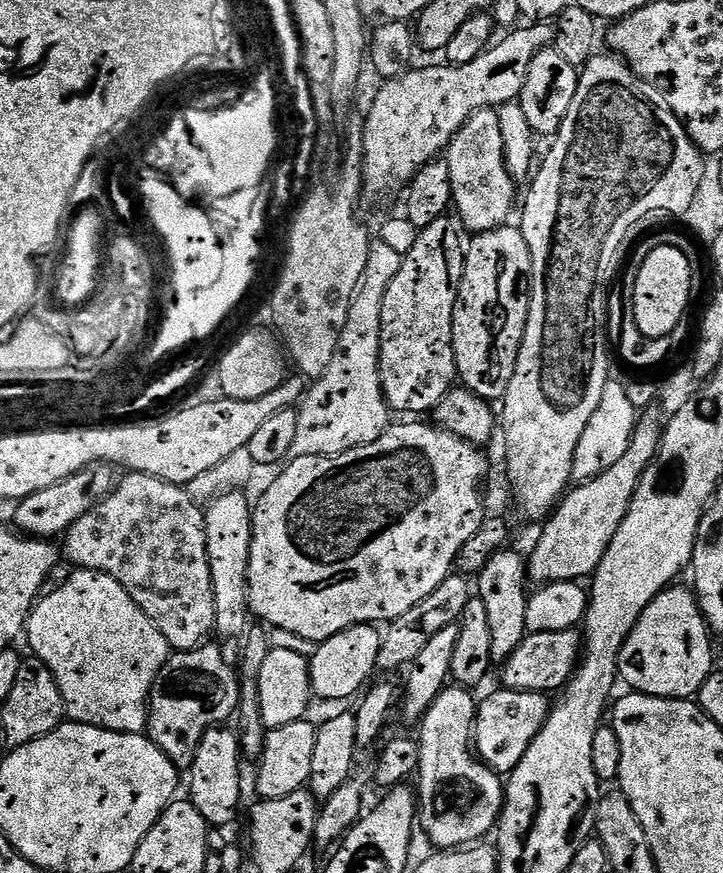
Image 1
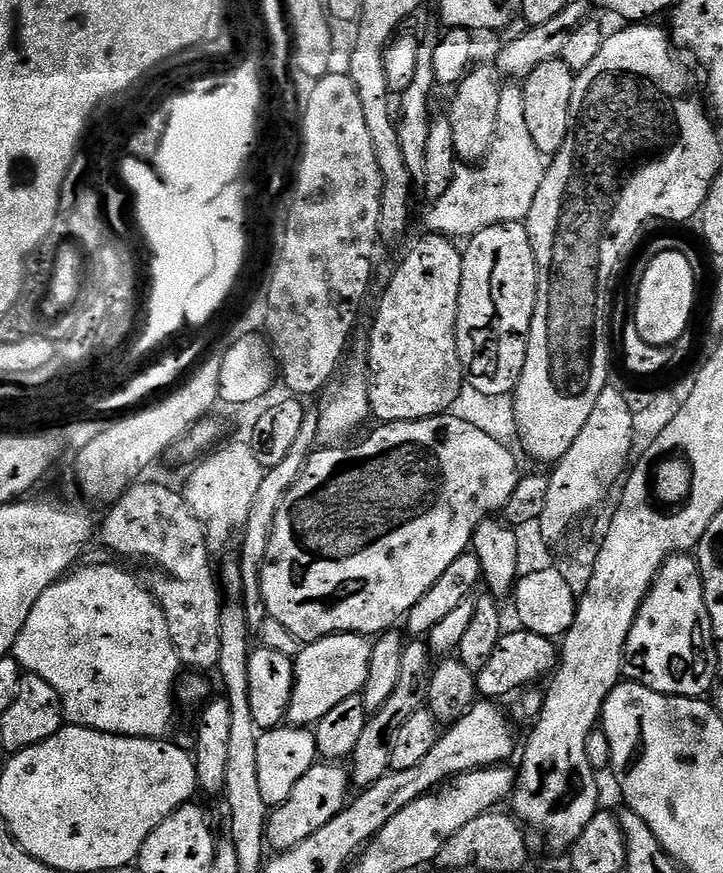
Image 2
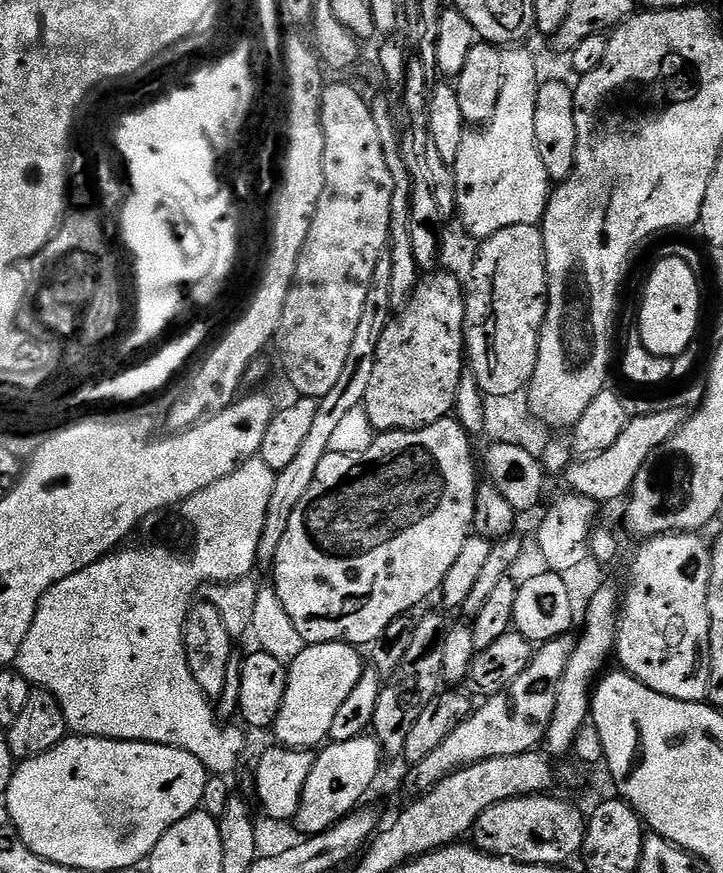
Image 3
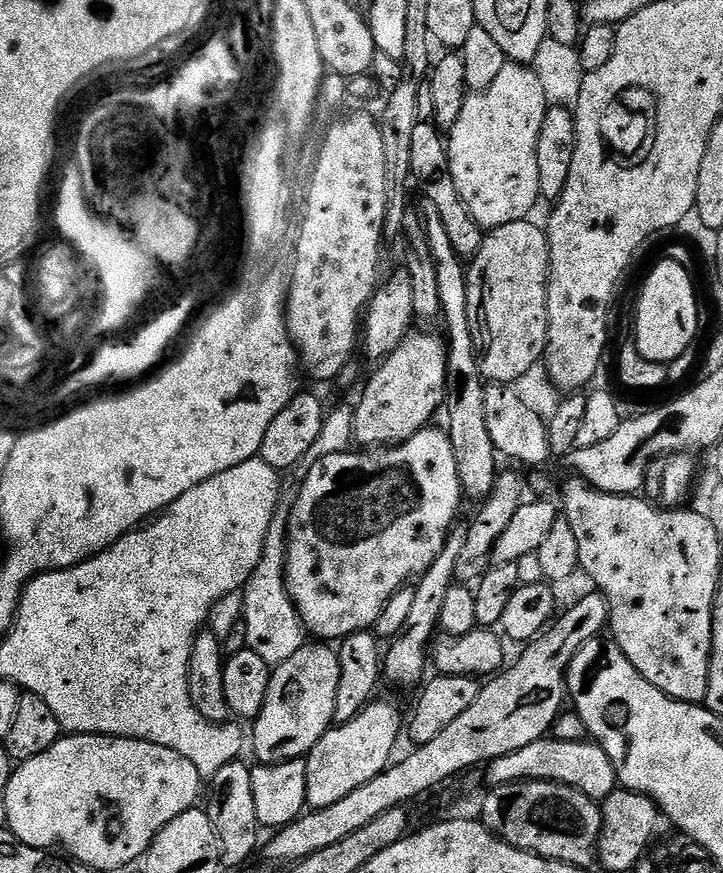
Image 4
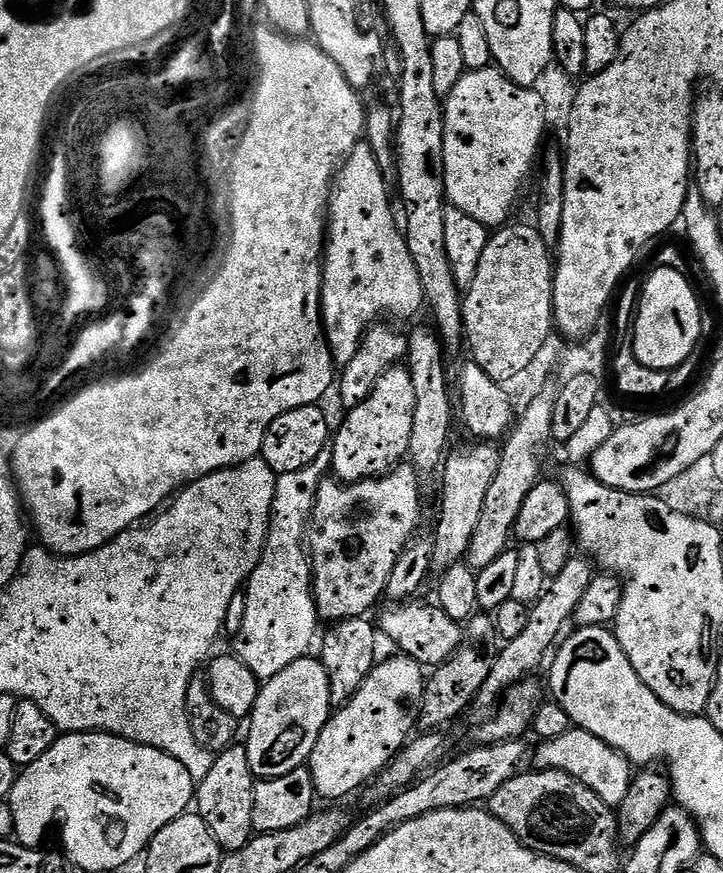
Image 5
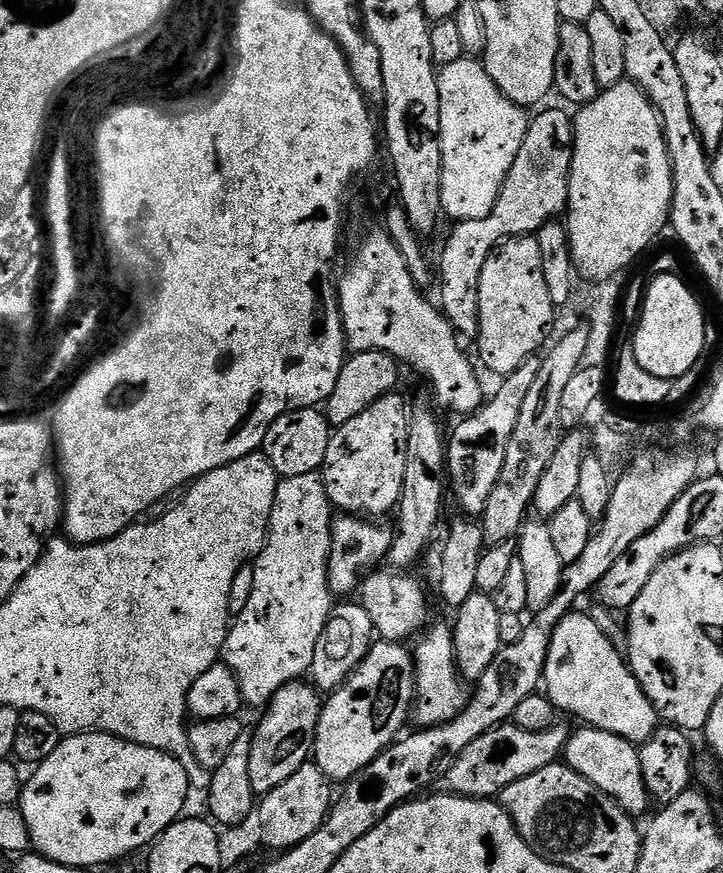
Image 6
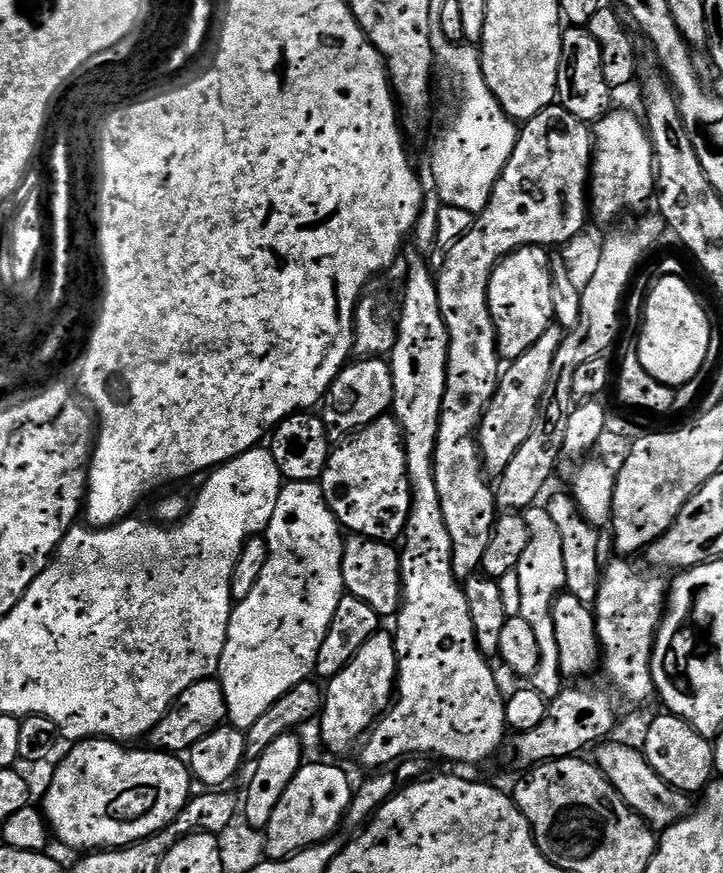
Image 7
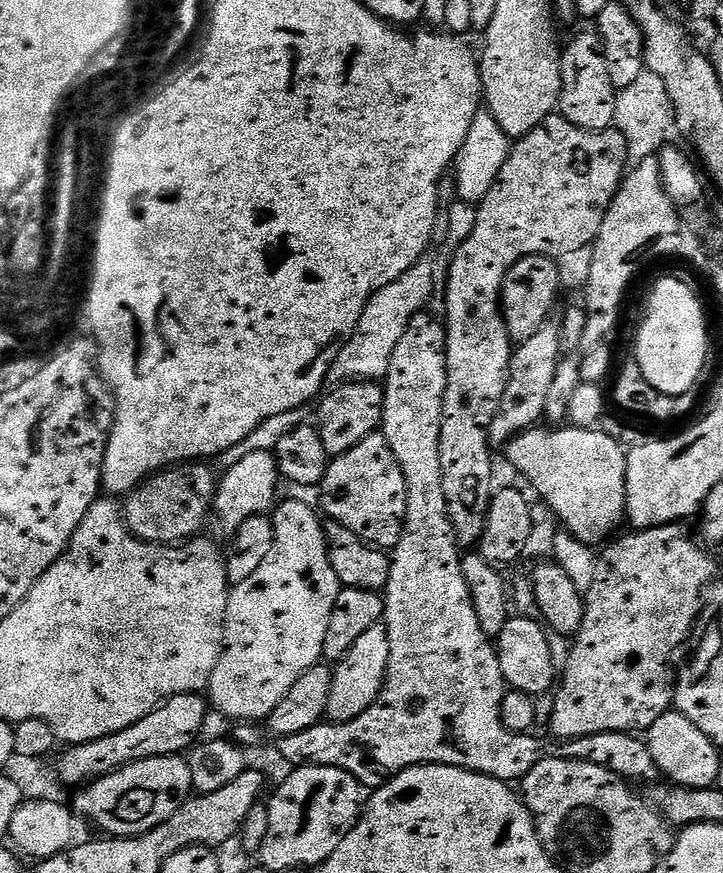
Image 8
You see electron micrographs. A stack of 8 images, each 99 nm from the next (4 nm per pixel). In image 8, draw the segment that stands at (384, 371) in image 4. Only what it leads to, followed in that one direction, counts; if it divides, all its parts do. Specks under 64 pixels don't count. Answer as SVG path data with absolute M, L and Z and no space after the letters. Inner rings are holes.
M373 434L362 438L346 454L335 457L329 463L323 482L318 485L320 500L324 503L322 512L329 520L336 520L346 530L350 530L359 540L365 544L371 544L381 550L395 549L400 541L400 535L404 532L404 516L408 513L408 491L406 490L406 478L390 450L383 434Z

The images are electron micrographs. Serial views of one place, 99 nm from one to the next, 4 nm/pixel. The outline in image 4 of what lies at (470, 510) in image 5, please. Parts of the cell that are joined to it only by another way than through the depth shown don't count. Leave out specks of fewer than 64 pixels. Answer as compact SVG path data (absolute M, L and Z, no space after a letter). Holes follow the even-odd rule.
M460 526L453 527L448 533L448 540L444 549L434 558L434 562L424 572L423 576L415 581L414 603L410 605L410 615L402 630L394 637L391 637L392 644L382 656L382 676L385 681L389 680L396 688L408 688L415 680L423 681L424 667L429 667L430 652L429 645L433 643L440 626L440 615L442 614L442 601L446 598L446 590L450 590L456 577L456 566L458 554L462 550L465 529Z

